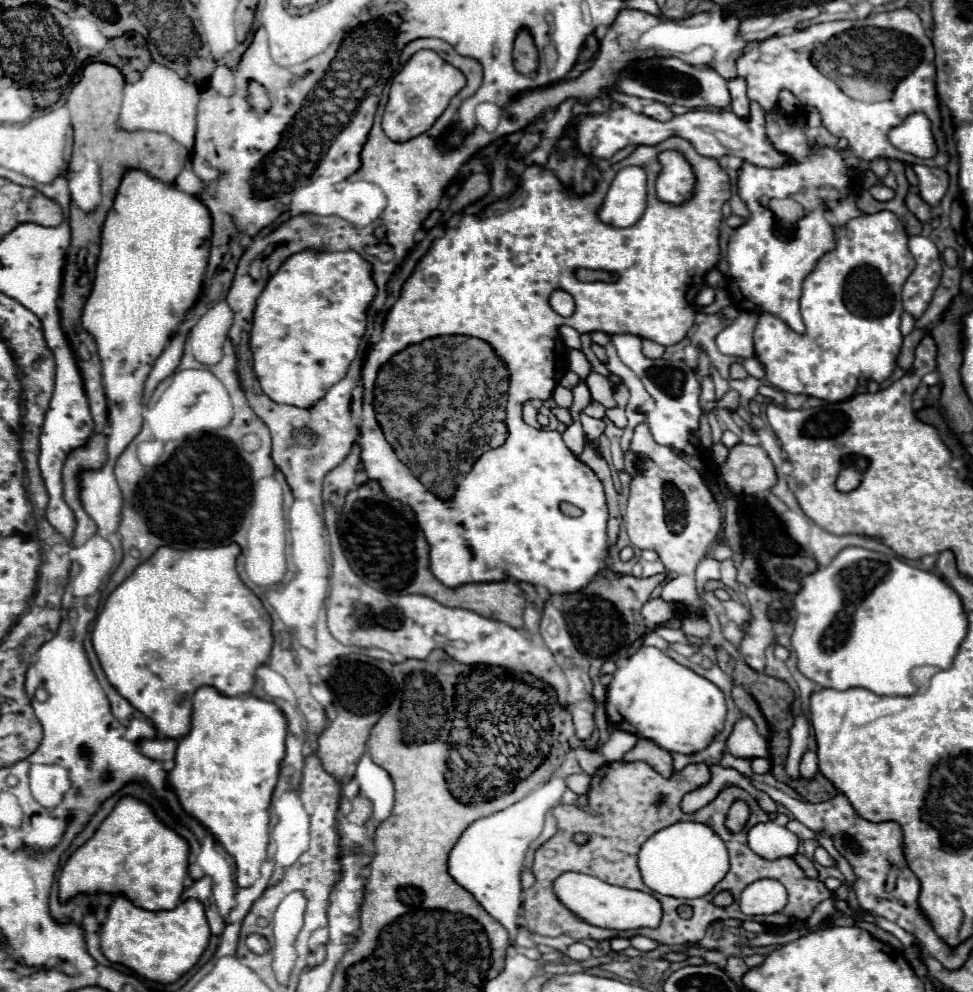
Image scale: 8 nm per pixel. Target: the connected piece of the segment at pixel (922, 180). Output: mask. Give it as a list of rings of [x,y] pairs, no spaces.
[[[914,165],[912,167],[916,177],[918,177],[918,189],[920,189],[920,197],[930,205],[936,207],[946,189],[948,189],[948,173],[942,169],[934,169],[934,167],[926,167],[926,165]]]

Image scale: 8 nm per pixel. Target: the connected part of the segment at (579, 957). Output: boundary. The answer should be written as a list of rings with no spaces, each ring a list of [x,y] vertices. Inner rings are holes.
[[[572,943],[572,945],[568,947],[566,955],[568,955],[568,957],[572,957],[574,961],[586,961],[586,959],[590,959],[590,957],[592,957],[590,947],[588,947],[588,945],[584,945],[584,943]]]

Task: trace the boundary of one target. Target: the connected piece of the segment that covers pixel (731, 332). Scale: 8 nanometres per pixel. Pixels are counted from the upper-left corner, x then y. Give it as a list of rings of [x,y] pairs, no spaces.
[[[742,311],[738,319],[734,319],[720,335],[718,335],[718,349],[732,357],[754,357],[754,343],[752,333],[756,327],[758,315],[750,311]]]

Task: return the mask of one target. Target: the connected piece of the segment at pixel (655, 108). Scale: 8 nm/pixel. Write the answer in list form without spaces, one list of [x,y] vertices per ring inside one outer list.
[[[652,101],[652,103],[648,103],[646,107],[644,107],[644,111],[642,111],[646,117],[652,117],[652,119],[658,119],[658,121],[668,121],[670,117],[672,117],[672,113],[670,113],[670,109],[666,107],[666,105],[662,105],[662,103],[656,103],[656,101]]]

